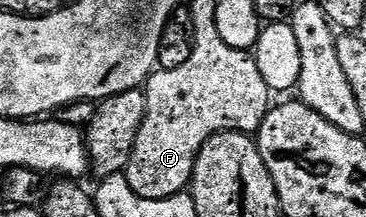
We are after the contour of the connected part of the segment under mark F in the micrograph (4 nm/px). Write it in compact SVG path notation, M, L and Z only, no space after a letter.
M199 24L196 33L192 59L188 59L184 67L159 68L151 73L144 86L146 95L144 123L140 123L140 131L136 135L130 161L124 170L128 187L132 187L132 191L136 191L136 195L144 199L168 199L177 193L187 192L196 167L196 159L204 143L208 143L212 135L257 134L266 114L272 108L272 94L268 83L264 83L264 78L260 75L260 67L256 67L253 56L247 50L228 47L228 43L224 43L224 39L220 39L209 24Z

